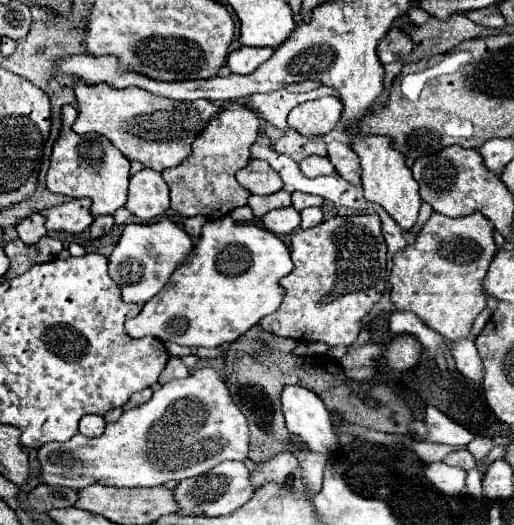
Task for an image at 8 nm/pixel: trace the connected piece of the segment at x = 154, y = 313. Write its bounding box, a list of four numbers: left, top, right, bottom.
[125,215,293,347]

